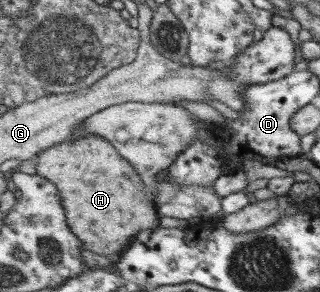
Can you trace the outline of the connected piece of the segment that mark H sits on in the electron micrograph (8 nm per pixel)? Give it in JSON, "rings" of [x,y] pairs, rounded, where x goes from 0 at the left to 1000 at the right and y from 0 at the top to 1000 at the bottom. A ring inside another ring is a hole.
{"rings":[[[275,459],[244,483],[222,479],[128,521],[119,541],[119,596],[188,637],[219,740],[219,774],[266,829],[272,856],[363,887],[416,832],[434,795],[497,777],[500,736],[469,640],[444,623],[431,603],[431,579],[328,469]]]}

